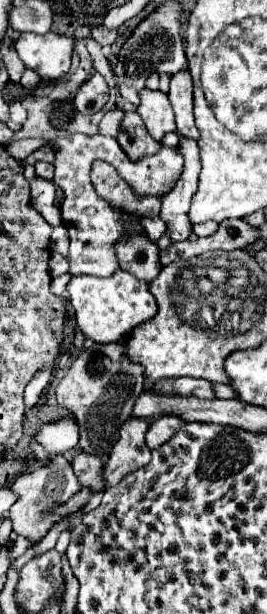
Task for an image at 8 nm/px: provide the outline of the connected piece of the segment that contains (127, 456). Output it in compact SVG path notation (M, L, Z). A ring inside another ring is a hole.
M130 418L122 424L120 438L112 448L108 464L104 466L106 486L118 484L120 478L150 462L150 452L144 444L146 430L148 430L148 422L142 418Z

